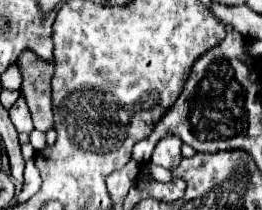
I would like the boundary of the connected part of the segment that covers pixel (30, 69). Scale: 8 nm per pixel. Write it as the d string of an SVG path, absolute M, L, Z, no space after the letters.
M30 49L18 55L16 65L22 73L20 91L32 113L34 127L38 131L48 131L52 127L52 97L50 97L50 83L42 83L42 79L52 79L54 67L52 63L44 61Z

